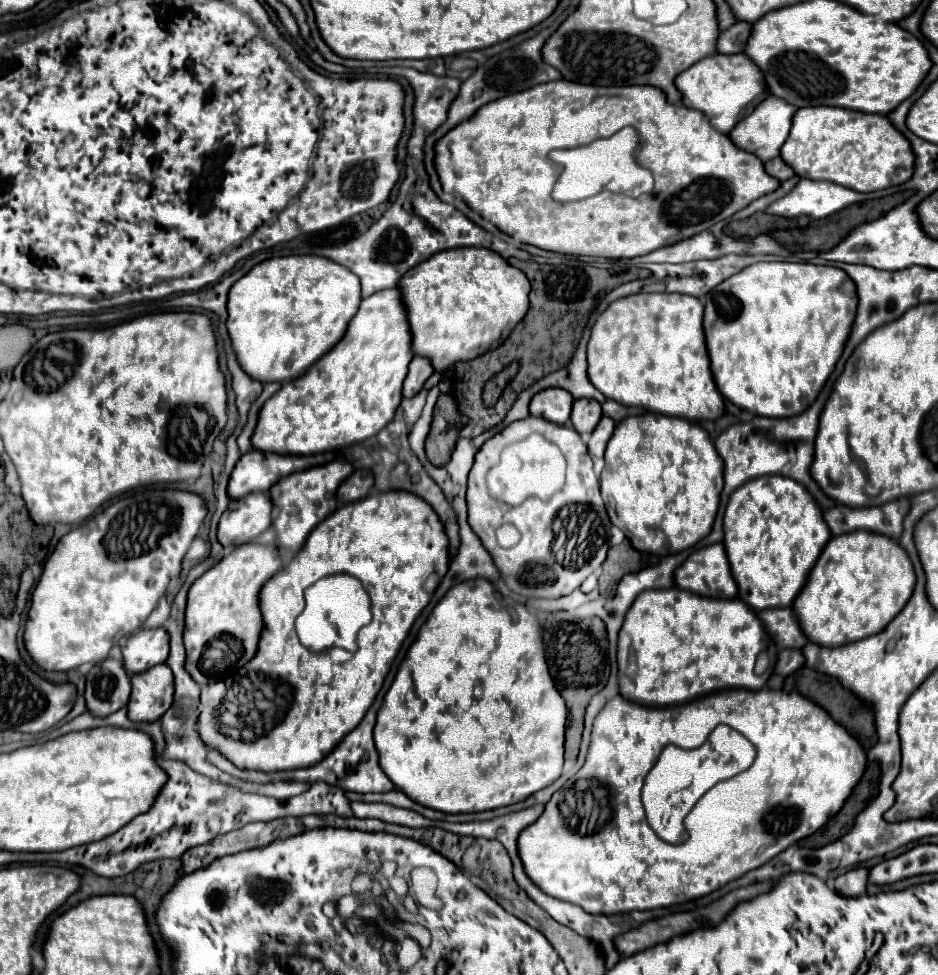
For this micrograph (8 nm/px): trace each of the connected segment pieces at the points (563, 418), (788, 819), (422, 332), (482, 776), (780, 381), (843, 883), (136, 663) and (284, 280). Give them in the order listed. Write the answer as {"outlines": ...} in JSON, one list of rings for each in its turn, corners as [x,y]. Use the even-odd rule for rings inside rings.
{"outlines":[[[[547,388],[531,398],[529,414],[551,420],[555,424],[565,424],[571,414],[571,404],[573,396],[567,394],[563,388]]],[[[774,674],[760,690],[731,688],[669,708],[639,706],[621,696],[607,702],[593,722],[583,768],[551,796],[539,820],[519,834],[517,850],[527,876],[545,894],[577,904],[591,914],[653,910],[711,894],[745,872],[763,866],[797,840],[817,832],[841,810],[853,786],[859,782],[867,758],[861,744],[843,726],[833,722],[823,708],[800,693],[783,691],[783,681],[784,677]],[[719,724],[751,740],[757,750],[755,762],[745,772],[711,788],[687,816],[689,838],[683,844],[669,844],[647,824],[641,802],[643,782],[665,746],[675,744],[685,750],[699,748]]],[[[453,248],[437,252],[405,272],[397,282],[397,288],[407,312],[413,354],[425,356],[437,374],[445,374],[453,364],[473,360],[505,340],[515,324],[527,314],[527,294],[531,290],[527,276],[519,268],[509,266],[499,254],[487,248]]],[[[475,578],[463,584],[455,584],[443,596],[443,600],[433,608],[427,622],[421,626],[415,642],[411,644],[405,660],[401,662],[397,670],[397,676],[391,688],[385,694],[385,700],[377,712],[377,724],[375,724],[373,734],[375,734],[377,752],[379,752],[379,764],[401,792],[405,792],[411,800],[427,808],[447,812],[447,814],[461,814],[461,812],[483,812],[483,810],[499,808],[499,806],[509,806],[553,784],[561,776],[561,766],[563,766],[565,722],[567,722],[565,700],[559,696],[549,676],[549,668],[543,656],[543,642],[539,640],[537,616],[527,612],[523,604],[517,604],[515,600],[501,596],[501,592],[491,582],[483,578]]],[[[757,262],[723,280],[705,298],[705,340],[713,380],[725,400],[757,416],[795,416],[809,408],[833,372],[855,318],[857,296],[851,278],[833,266]]],[[[855,868],[849,870],[835,880],[835,888],[845,896],[863,896],[869,884],[869,868]]],[[[163,628],[139,630],[123,646],[123,666],[129,674],[141,674],[169,656],[169,636]]],[[[281,256],[265,260],[253,266],[243,278],[239,278],[227,300],[227,332],[231,338],[233,352],[239,366],[255,380],[267,382],[289,382],[299,374],[305,374],[315,360],[327,354],[333,344],[343,336],[347,322],[355,316],[361,302],[359,278],[341,264],[335,264],[323,256]]]]}

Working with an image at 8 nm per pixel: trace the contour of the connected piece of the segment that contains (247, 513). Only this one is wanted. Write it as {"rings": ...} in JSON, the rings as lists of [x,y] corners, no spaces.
{"rings":[[[249,494],[233,500],[217,526],[217,540],[229,552],[235,546],[253,542],[271,526],[271,500],[265,494]]]}

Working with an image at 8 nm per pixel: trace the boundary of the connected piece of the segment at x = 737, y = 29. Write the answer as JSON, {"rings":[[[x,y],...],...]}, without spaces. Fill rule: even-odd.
{"rings":[[[735,22],[729,30],[721,32],[717,38],[717,52],[719,54],[739,54],[743,52],[747,38],[749,38],[751,24],[747,22]]]}

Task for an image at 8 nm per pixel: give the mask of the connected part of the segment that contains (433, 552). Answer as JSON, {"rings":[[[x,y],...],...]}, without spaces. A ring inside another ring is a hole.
{"rings":[[[383,492],[383,494],[373,494],[367,496],[355,504],[345,504],[339,510],[335,510],[331,516],[327,516],[327,520],[323,520],[307,538],[305,546],[293,556],[293,560],[281,568],[281,572],[277,572],[275,576],[271,576],[267,580],[267,584],[261,588],[259,592],[259,610],[263,616],[263,632],[257,644],[257,652],[255,656],[237,670],[235,676],[229,676],[223,682],[217,682],[213,686],[203,686],[201,688],[201,704],[199,704],[199,718],[197,718],[197,730],[199,730],[199,738],[203,744],[207,744],[209,748],[219,750],[229,762],[233,762],[237,768],[241,770],[261,770],[261,772],[283,772],[283,770],[299,770],[299,768],[309,768],[319,764],[319,760],[323,760],[341,740],[343,736],[347,736],[347,732],[351,732],[351,728],[355,728],[355,724],[359,724],[359,720],[363,720],[367,708],[373,704],[377,692],[383,686],[383,680],[389,672],[389,666],[393,662],[393,658],[397,656],[405,636],[409,634],[409,628],[413,626],[415,618],[421,614],[421,610],[429,604],[435,588],[439,586],[439,580],[443,580],[445,572],[447,572],[447,564],[449,564],[449,556],[447,556],[447,536],[443,532],[443,526],[439,524],[439,518],[435,516],[435,510],[425,502],[419,500],[417,496],[411,496],[409,492]],[[331,574],[351,574],[355,578],[359,578],[363,582],[363,588],[367,590],[369,598],[371,598],[371,612],[373,612],[373,620],[371,624],[363,626],[359,630],[359,642],[357,642],[357,650],[355,652],[345,652],[341,648],[333,648],[327,652],[309,652],[297,638],[295,632],[295,620],[297,616],[303,612],[305,602],[303,602],[303,592],[305,588],[309,588],[311,584],[315,584],[319,578],[323,576],[331,576]]]}

